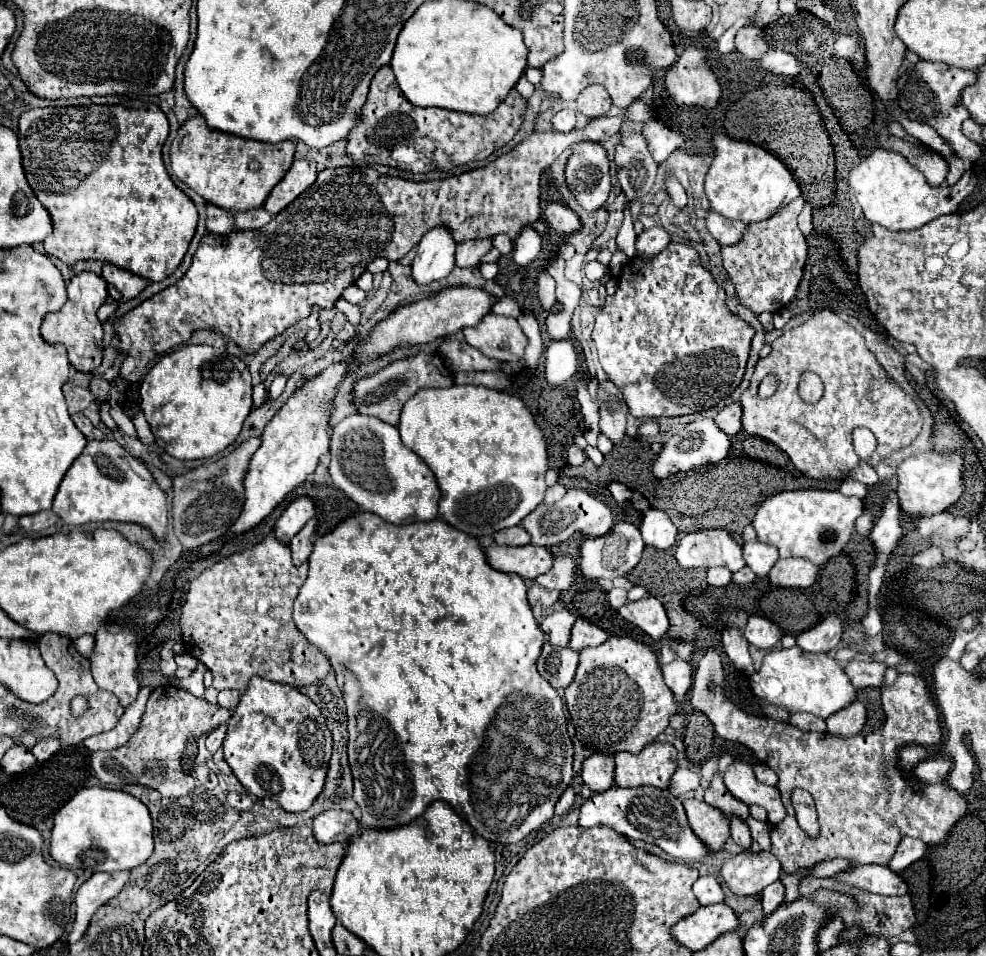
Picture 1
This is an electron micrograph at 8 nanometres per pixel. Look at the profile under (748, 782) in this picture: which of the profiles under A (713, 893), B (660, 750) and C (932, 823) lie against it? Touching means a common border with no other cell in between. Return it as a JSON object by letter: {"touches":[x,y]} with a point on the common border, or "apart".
{"A":"apart","B":"apart","C":{"touches":[783,806]}}

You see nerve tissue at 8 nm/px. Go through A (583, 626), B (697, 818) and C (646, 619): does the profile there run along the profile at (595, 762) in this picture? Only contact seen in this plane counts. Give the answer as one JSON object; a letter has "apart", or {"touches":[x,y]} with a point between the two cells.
{"A":"apart","B":"apart","C":"apart"}

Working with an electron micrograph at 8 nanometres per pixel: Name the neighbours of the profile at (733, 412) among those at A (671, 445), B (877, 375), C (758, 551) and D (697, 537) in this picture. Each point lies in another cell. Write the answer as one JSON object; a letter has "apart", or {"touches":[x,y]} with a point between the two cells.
{"A":{"touches":[720,428]},"B":{"touches":[741,415]},"C":"apart","D":"apart"}

